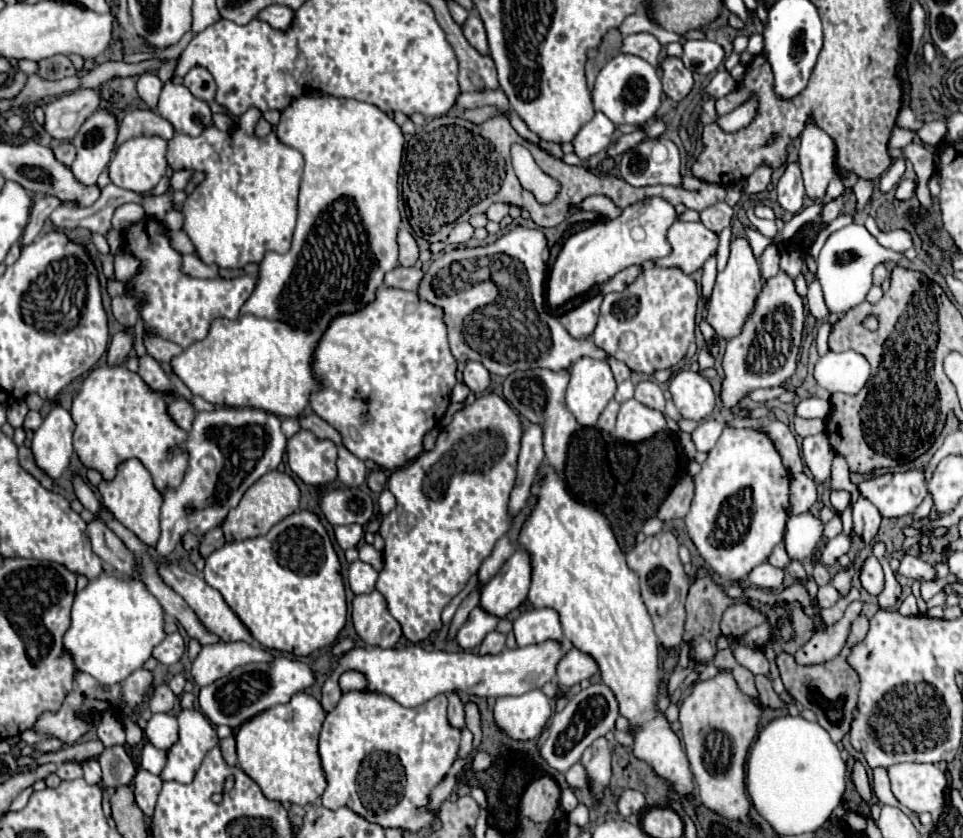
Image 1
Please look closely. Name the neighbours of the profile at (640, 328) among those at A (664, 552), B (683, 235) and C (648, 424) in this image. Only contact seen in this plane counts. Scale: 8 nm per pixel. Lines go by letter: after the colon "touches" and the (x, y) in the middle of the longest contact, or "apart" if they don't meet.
A: apart
B: touches (674, 267)
C: apart

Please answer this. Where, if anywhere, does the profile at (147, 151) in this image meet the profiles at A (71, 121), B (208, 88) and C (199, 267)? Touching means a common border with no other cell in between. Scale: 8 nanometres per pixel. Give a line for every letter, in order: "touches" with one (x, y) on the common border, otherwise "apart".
A: apart
B: apart
C: apart

